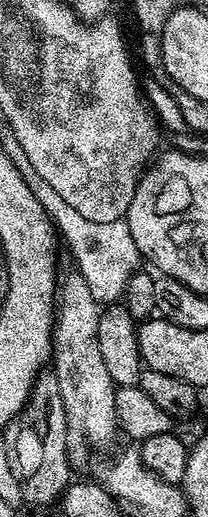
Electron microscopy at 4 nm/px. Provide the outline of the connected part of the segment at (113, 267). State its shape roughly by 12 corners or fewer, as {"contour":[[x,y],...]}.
{"contour":[[34,167],[22,179],[68,241],[96,304],[142,263],[125,220],[82,218]]}

